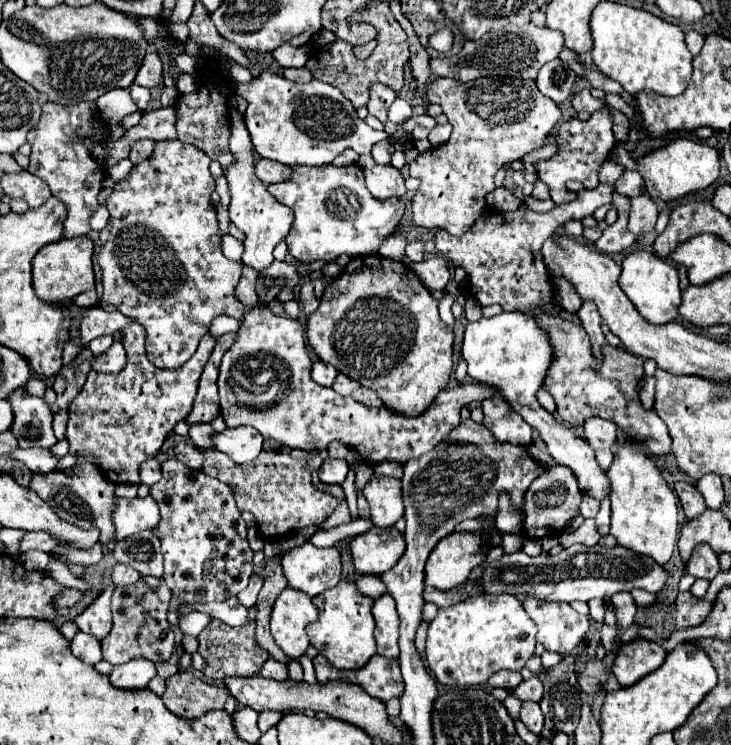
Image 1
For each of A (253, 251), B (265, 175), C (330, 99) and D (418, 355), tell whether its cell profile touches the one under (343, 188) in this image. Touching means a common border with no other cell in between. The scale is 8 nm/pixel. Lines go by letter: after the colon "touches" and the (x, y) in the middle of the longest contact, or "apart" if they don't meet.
A: touches (284, 205)
B: touches (284, 180)
C: touches (312, 165)
D: touches (365, 254)

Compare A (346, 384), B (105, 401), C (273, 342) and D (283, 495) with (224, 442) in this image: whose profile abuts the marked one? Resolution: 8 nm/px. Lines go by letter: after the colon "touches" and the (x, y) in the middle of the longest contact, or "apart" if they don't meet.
A: apart
B: apart
C: touches (249, 426)
D: touches (234, 460)

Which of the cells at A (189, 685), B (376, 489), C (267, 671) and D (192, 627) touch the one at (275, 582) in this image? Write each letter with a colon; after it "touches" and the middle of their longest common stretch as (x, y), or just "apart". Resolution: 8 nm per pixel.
A: apart
B: apart
C: touches (278, 659)
D: apart

